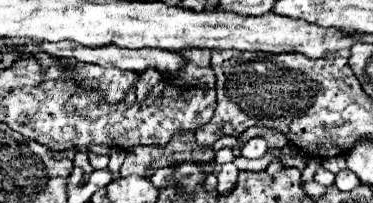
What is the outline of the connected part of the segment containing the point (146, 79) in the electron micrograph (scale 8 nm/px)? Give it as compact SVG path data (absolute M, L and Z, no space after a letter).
M147 68L140 74L140 80L136 84L136 100L144 100L148 90L162 79L162 75L155 68Z

